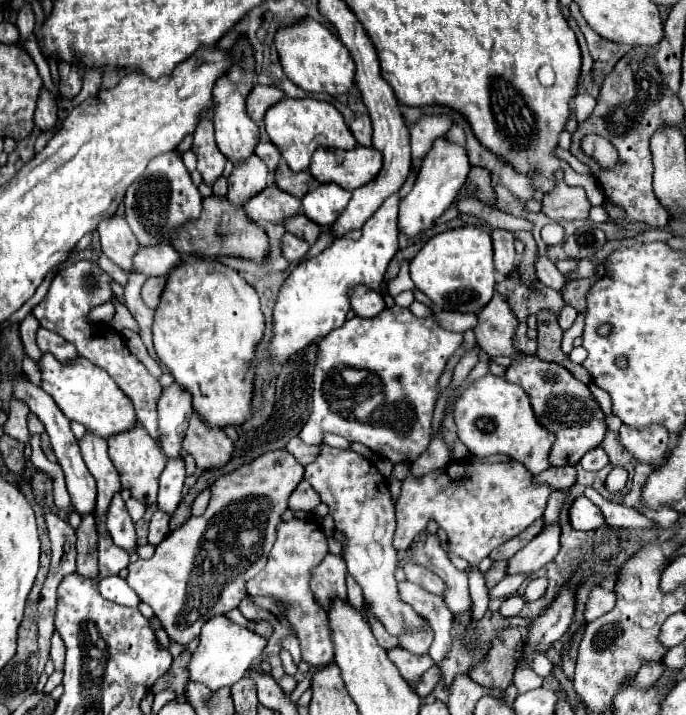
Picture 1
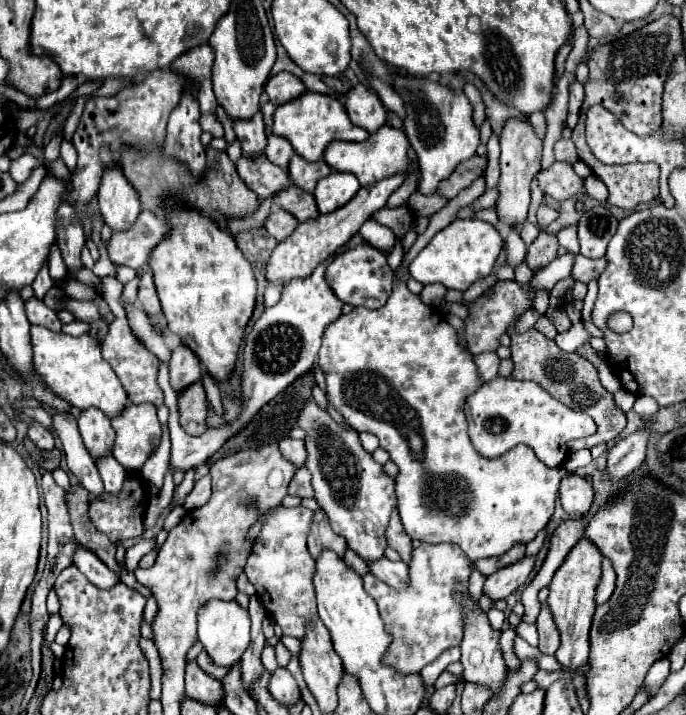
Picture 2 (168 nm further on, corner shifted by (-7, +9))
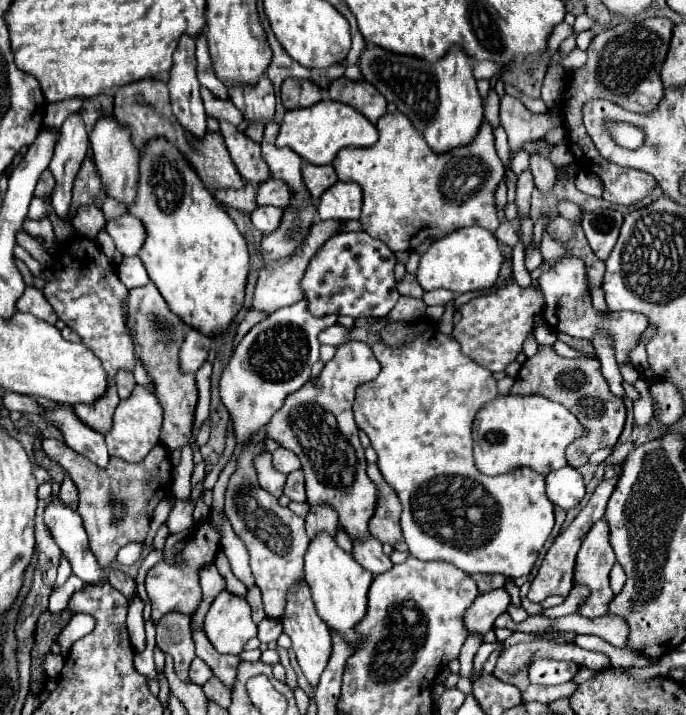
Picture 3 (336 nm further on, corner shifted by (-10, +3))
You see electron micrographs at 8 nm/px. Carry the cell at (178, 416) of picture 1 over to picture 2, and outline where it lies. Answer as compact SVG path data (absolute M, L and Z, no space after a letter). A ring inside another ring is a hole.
M178 346L170 358L170 384L176 394L184 392L188 386L196 384L202 378L200 360L196 360L194 352Z

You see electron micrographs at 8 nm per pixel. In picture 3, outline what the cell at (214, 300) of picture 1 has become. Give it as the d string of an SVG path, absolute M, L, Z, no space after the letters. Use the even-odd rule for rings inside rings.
M153 138L143 146L139 156L137 198L129 206L129 214L139 218L145 226L147 238L139 250L139 258L149 278L155 282L163 298L167 298L171 310L175 310L183 322L203 330L205 334L219 334L221 330L227 330L245 298L249 270L247 244L243 234L237 230L237 224L215 200L213 192L199 180L187 158L167 138Z

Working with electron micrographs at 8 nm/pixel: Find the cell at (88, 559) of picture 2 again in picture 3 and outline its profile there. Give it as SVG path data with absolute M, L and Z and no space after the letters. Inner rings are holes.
M59 496L47 498L43 522L55 544L61 548L63 556L71 562L73 574L77 574L85 584L93 584L105 578L105 572L99 568L87 546L87 534L79 514L69 506L63 506Z

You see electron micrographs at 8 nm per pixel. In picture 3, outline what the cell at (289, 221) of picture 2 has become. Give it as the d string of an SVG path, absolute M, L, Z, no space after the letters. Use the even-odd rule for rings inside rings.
M257 206L251 212L251 222L257 230L271 232L271 230L275 230L275 226L279 226L281 214L283 214L281 208L275 208L275 206Z

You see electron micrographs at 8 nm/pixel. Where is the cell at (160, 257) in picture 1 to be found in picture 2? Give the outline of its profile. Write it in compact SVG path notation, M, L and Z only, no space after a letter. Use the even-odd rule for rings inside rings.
M140 212L136 224L128 232L112 232L110 260L118 266L146 268L152 250L168 236L170 228L152 212Z

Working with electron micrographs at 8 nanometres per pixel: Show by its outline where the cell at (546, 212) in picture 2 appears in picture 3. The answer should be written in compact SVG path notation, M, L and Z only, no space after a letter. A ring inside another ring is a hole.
M533 152L531 154L531 170L535 170L535 184L541 192L547 192L553 188L553 182L555 182L555 176L557 176L557 170L555 166L549 162L549 158Z

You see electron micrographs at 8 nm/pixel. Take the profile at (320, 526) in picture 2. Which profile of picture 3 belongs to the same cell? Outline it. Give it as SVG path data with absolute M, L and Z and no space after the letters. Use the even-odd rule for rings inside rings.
M309 504L309 514L305 516L305 528L307 534L313 538L313 534L317 532L329 532L331 536L335 536L337 532L337 512L335 508L331 508L329 504Z

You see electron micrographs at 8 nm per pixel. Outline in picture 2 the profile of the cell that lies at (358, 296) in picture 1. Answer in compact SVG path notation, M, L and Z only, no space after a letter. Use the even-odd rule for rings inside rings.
M364 242L360 248L336 256L336 260L328 266L328 284L332 284L332 290L336 296L340 296L342 302L352 306L382 308L392 290L392 276L394 272L388 268L386 256L380 250L372 248L368 242Z

